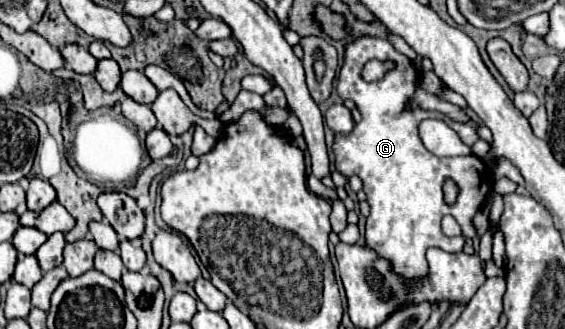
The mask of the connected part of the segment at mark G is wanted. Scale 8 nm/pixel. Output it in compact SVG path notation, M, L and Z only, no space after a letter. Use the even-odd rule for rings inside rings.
M359 38L347 44L345 62L339 70L337 92L341 98L351 98L359 112L361 122L355 124L349 134L335 134L333 154L335 154L335 170L343 176L359 176L363 182L363 192L367 194L367 202L371 206L371 214L367 216L365 240L367 246L385 258L391 264L391 270L403 278L411 288L421 286L429 276L425 252L435 246L445 252L461 252L465 240L475 236L475 228L471 226L473 214L485 202L485 198L493 190L493 176L489 166L477 156L455 156L455 158L439 158L431 154L419 134L417 126L423 118L439 118L447 126L451 126L463 144L475 144L479 140L477 128L473 122L457 122L441 112L403 112L405 102L413 96L417 70L413 62L399 54L391 42L381 38ZM367 60L393 60L395 68L391 68L383 80L363 82L361 68ZM451 178L457 188L457 200L453 204L445 202L443 184ZM445 214L455 216L463 234L459 238L447 238L441 232L441 218Z

